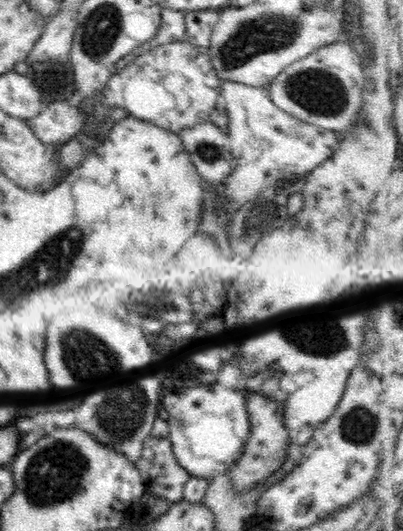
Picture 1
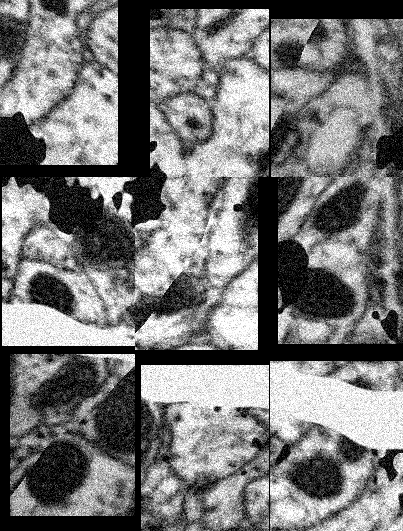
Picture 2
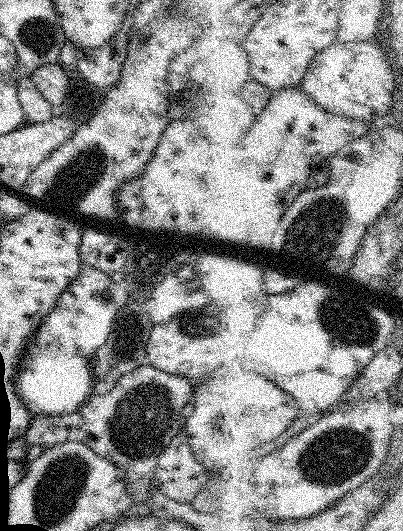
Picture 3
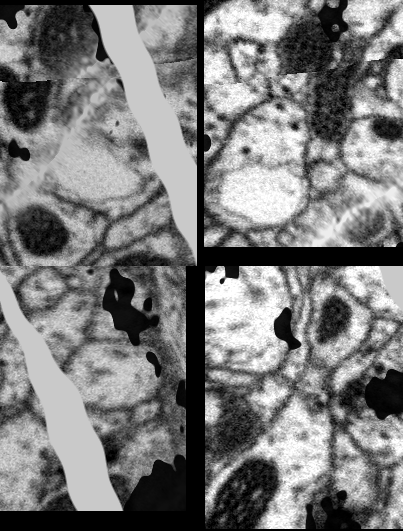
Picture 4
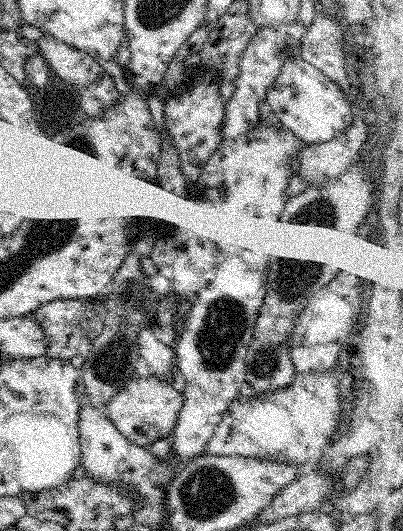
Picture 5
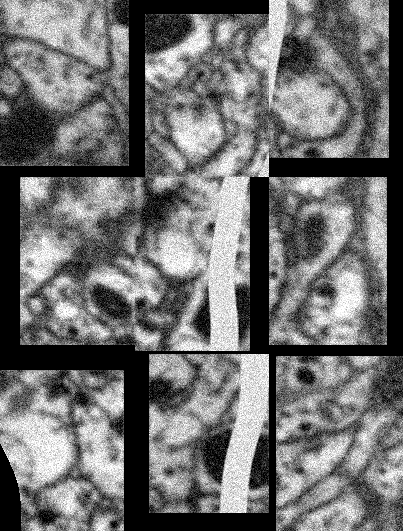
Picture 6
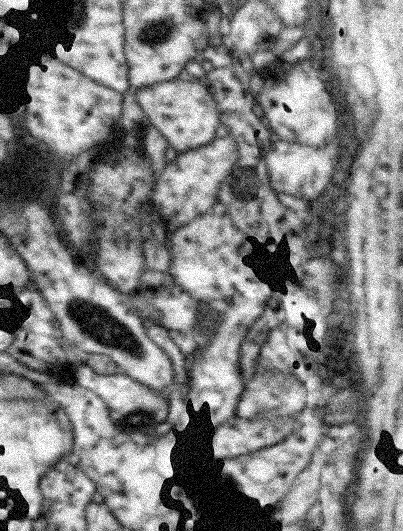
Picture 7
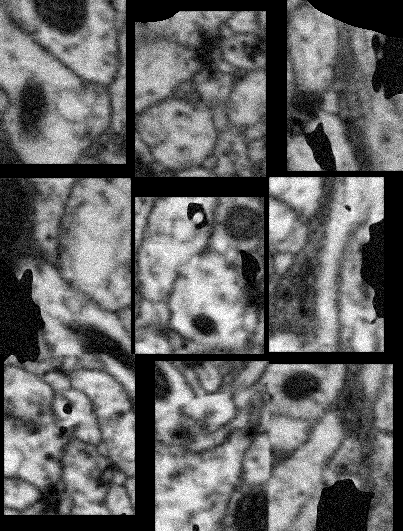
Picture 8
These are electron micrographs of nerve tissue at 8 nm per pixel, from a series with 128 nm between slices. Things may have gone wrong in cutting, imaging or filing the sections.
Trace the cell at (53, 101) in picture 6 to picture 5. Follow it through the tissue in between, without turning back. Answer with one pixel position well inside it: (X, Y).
(75, 67)

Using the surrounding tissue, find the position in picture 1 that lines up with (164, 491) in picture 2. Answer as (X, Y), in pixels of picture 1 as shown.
(163, 476)

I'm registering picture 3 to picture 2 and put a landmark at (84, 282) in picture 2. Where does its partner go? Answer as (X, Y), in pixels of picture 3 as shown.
(139, 284)

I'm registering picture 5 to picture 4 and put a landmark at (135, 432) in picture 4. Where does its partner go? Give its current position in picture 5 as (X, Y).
(344, 154)

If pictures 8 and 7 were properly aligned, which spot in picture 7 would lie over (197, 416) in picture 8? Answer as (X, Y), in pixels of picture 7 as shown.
(151, 407)

